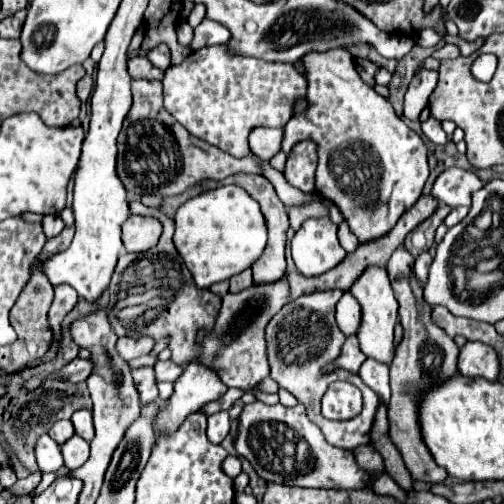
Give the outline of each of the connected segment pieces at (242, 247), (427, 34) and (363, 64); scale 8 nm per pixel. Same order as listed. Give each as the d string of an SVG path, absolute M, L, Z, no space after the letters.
M222 185L188 199L178 207L174 227L174 245L198 287L210 287L248 269L262 255L268 239L260 207L238 185Z
M424 29L424 31L420 31L418 37L416 37L416 43L418 43L420 47L434 47L438 41L440 41L440 35L438 35L436 31L432 31L432 29Z
M354 57L354 65L356 65L358 73L362 75L362 81L368 83L370 87L374 87L374 85L376 85L374 75L382 69L382 65L380 65L380 63L374 63L374 61L370 61L370 59L362 59L362 57Z

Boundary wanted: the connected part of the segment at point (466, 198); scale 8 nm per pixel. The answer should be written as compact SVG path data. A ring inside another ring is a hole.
M450 167L438 175L432 187L432 197L436 201L442 201L448 207L470 207L470 193L480 189L484 183L466 169Z

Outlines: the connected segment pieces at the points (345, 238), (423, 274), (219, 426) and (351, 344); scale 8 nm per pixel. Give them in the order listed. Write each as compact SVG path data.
M342 221L340 223L340 231L338 231L338 239L340 239L340 245L344 245L344 249L350 253L350 251L354 251L359 245L359 241L350 231L350 227L348 227L348 223L346 221Z
M422 253L422 255L416 259L416 263L414 263L414 275L416 275L416 279L420 281L422 287L426 285L430 265L432 265L432 255L430 255L430 253Z
M218 411L208 417L208 439L212 443L220 443L230 433L230 417L228 411Z
M348 337L346 343L344 343L344 347L342 347L340 357L336 359L336 365L342 367L342 369L346 369L346 371L358 373L360 365L364 363L364 359L366 359L366 357L364 357L364 353L362 353L360 347L358 347L356 337Z

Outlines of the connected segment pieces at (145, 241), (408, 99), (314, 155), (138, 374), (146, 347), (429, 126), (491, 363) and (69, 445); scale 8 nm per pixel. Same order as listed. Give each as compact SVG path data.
M130 215L122 225L122 243L130 253L144 253L152 249L162 235L162 225L156 217Z
M420 69L408 91L404 97L404 117L410 121L418 121L420 113L424 111L424 107L428 105L428 97L432 95L432 91L438 85L438 71L428 71L428 69Z
M314 141L296 143L284 167L286 181L304 193L312 193L316 163L318 163L318 145Z
M140 367L132 371L132 377L136 381L136 389L140 393L140 403L148 405L158 399L158 387L156 387L156 377L152 367Z
M120 337L118 343L116 343L116 349L118 349L120 357L124 357L126 361L132 361L136 357L148 355L152 347L154 347L154 341L150 337L138 337L138 339Z
M432 117L422 123L422 131L424 131L424 135L426 135L432 143L436 143L436 145L446 145L446 143L448 143L448 137L446 137L440 121L436 121L436 119L432 119Z
M466 343L460 349L458 367L466 377L484 377L496 381L500 375L498 355L490 345L484 343Z
M74 435L72 439L68 439L64 445L62 445L62 455L64 455L64 465L68 467L68 469L78 469L78 467L82 467L86 461L88 461L88 443L82 439L82 437L78 437L78 435Z

